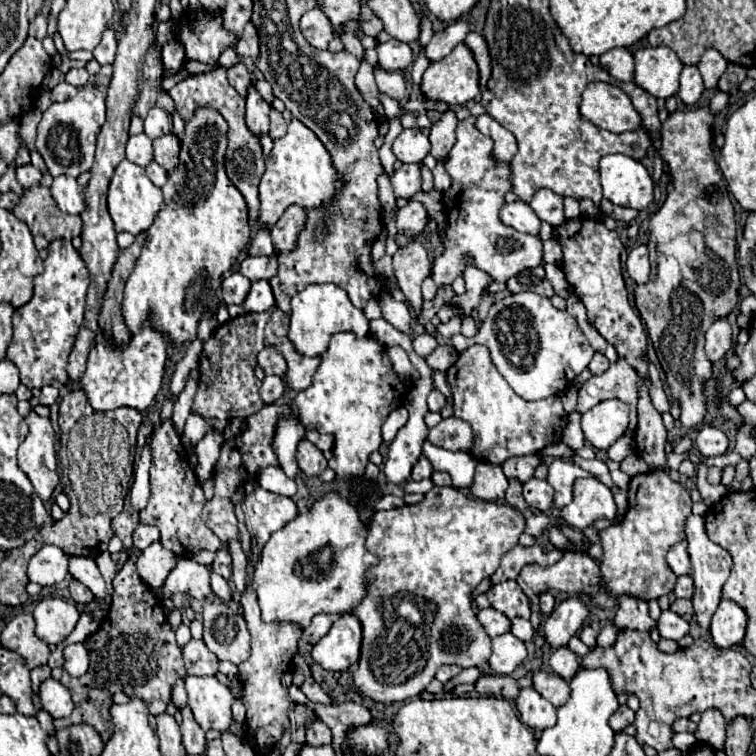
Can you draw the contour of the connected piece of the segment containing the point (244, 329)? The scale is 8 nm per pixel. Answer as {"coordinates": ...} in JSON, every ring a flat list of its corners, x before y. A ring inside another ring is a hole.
{"coordinates":[[271,311,263,313,245,313,239,315,215,331,215,357,213,357,213,335,203,345,199,359,199,383,193,399,193,413,199,413,205,419,225,419,225,417,247,417,263,407,259,397,261,381,255,377,257,357,249,355,251,351,259,351,265,347,263,329,269,321]]}

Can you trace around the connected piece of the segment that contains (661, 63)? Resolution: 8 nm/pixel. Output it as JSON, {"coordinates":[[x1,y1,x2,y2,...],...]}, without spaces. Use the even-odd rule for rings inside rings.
{"coordinates":[[639,47,633,53,635,73,633,83,653,97,671,97,679,89,681,59,669,47]]}

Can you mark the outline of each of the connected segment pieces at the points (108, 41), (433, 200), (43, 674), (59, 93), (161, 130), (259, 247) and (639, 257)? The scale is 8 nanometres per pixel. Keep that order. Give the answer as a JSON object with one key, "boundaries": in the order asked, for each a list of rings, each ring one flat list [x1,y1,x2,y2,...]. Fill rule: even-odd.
{"boundaries":[[[107,27,107,31,105,31,101,43,95,47,93,55,95,55,95,59,97,59,101,65,105,65,105,63,113,63,113,59,115,59,115,49,117,49,115,31,113,31,111,27]],[[417,191,413,197,413,201,419,201,425,205,429,217,437,219,439,223,439,241,435,245,435,255,441,255,443,253,443,245,441,245,441,235,443,235,443,227,445,227,445,213,443,213,443,201,441,201,441,193,439,191]],[[43,665,43,667,35,667,30,671,30,678,32,682,32,690,34,693,38,694,39,686,45,679,51,677,51,667,49,665]],[[61,81,59,85,55,85,55,87,51,89,51,101,67,101,67,99,75,97,75,93,77,93,77,87]],[[153,107,149,111,149,115,145,117,145,135,151,137,151,139,157,139,161,135,167,135,171,133,173,129,173,121,171,121,171,115,165,113,163,109,159,107]],[[261,229,255,239,251,241,249,249,247,249,247,255,273,255,275,257,275,249,271,245,271,235,267,229]],[[637,245,627,257,627,273,637,285,643,285,649,281,649,271,651,271,651,265,647,257,647,247]]]}

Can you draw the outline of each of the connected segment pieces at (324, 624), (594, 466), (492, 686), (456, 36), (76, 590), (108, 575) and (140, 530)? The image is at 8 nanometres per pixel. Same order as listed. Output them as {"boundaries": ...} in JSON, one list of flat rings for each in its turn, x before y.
{"boundaries":[[[325,615,325,617,315,617,313,619,313,623,303,631,303,639,307,641,307,643,317,643,329,629,331,629,331,625,335,623,339,619,339,615]],[[573,455,573,457,571,457,571,461,573,461,575,465,579,465,581,469,589,471,591,475,595,475,595,477,597,477,599,481,603,481,609,489,611,489,611,485,615,485,615,483,611,481,611,477,609,477,609,469,607,469,607,465,605,465,603,461,599,461,599,459,587,461,587,459,581,459,579,455]],[[489,675,475,681,475,691,481,695,503,697,507,701,515,701,519,697,519,685,513,677,507,675]],[[455,21,449,27,445,27,443,31,437,31,433,35,433,39,425,45,425,57,435,63,441,61,443,57,447,57,455,45,459,45,465,35,469,33,469,25,465,21]],[[75,579,71,581,69,591,71,591,71,597,75,599,75,603,87,605,87,603,91,603,91,601,93,601,93,593,91,593,83,583,79,583,79,581,75,581]],[[103,553,103,555,99,555,97,557,97,567,99,567,99,571,101,571,101,575,103,575,103,579,105,579,107,589,108,589,108,606,111,604,113,590,110,590,111,579,115,577,115,573,117,573,117,565,109,559,109,553]],[[139,525,135,531,133,531,133,547,137,549,145,549,147,545,159,541,159,531,151,525]]]}

